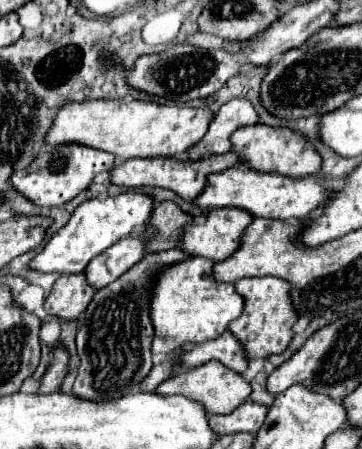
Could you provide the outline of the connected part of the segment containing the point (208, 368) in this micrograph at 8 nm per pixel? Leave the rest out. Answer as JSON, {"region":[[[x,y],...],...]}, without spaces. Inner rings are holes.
{"region":[[[211,361],[211,363],[205,363],[197,369],[191,369],[191,371],[181,371],[177,375],[173,375],[171,379],[163,381],[157,391],[159,395],[183,395],[187,399],[199,399],[205,407],[207,407],[207,413],[209,415],[225,415],[225,413],[231,413],[233,409],[237,409],[243,401],[249,399],[251,395],[251,385],[249,381],[245,381],[239,373],[231,371],[229,367],[225,367],[223,363],[217,363],[217,361]]]}

